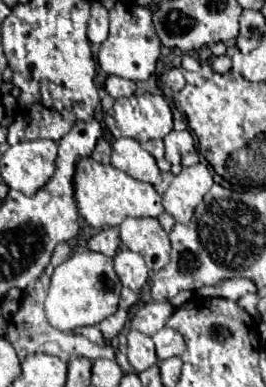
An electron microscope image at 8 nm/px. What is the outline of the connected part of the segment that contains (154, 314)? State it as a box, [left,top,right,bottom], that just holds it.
[131,301,173,335]

